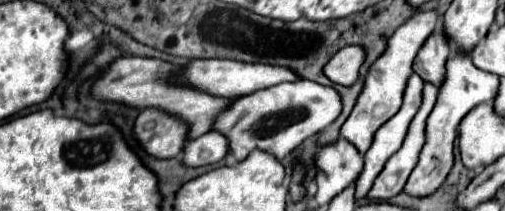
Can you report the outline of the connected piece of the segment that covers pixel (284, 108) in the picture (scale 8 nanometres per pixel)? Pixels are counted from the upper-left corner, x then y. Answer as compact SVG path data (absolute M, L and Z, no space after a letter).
M312 80L282 82L266 90L242 96L218 118L214 130L220 130L230 140L232 158L244 160L252 150L264 150L278 160L294 152L306 138L326 130L342 112L342 96L336 88L314 84Z

